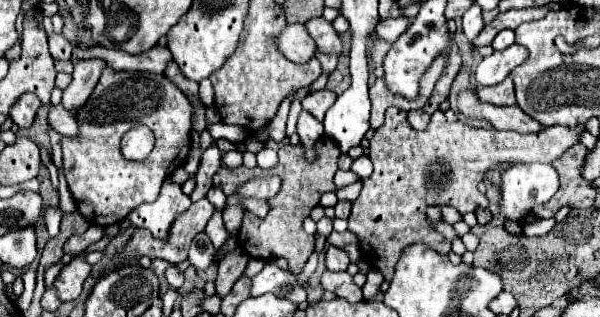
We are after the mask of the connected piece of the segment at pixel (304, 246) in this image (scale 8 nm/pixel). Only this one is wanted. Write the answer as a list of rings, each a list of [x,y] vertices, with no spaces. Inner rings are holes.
[[[323,135],[323,137],[319,137],[319,143],[315,143],[315,151],[317,151],[315,163],[307,163],[307,161],[305,161],[305,153],[303,153],[303,149],[301,149],[301,143],[299,143],[299,145],[287,143],[287,145],[283,145],[283,147],[279,149],[279,163],[277,163],[273,169],[268,170],[271,170],[271,172],[273,170],[273,175],[279,175],[279,177],[283,179],[281,191],[277,193],[275,199],[269,201],[271,211],[269,211],[269,215],[267,215],[265,219],[255,217],[253,213],[245,213],[243,225],[241,225],[239,235],[237,235],[239,247],[241,247],[249,257],[253,257],[253,259],[263,259],[263,261],[273,259],[273,257],[283,257],[283,259],[289,261],[291,271],[299,273],[299,271],[303,269],[305,261],[309,259],[309,255],[313,253],[313,249],[315,249],[315,239],[313,239],[313,235],[307,235],[307,233],[303,231],[303,221],[305,221],[305,217],[309,217],[311,209],[313,209],[315,205],[319,205],[319,197],[321,197],[323,193],[327,193],[327,191],[333,191],[333,193],[335,193],[335,191],[337,191],[337,187],[335,187],[335,183],[333,183],[333,175],[335,175],[335,171],[337,171],[339,147],[335,145],[335,141],[333,141],[331,137]]]

